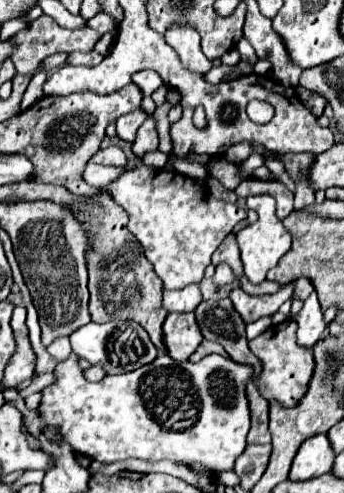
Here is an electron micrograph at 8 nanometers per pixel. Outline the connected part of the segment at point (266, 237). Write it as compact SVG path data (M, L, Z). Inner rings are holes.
M261 194L261 196L249 196L247 198L247 208L257 212L257 222L251 226L245 226L243 230L237 232L237 242L239 242L239 250L241 250L241 262L245 268L247 278L253 284L261 284L265 280L267 270L271 270L273 266L277 266L279 258L291 248L291 234L285 230L285 226L277 220L275 214L275 198Z

